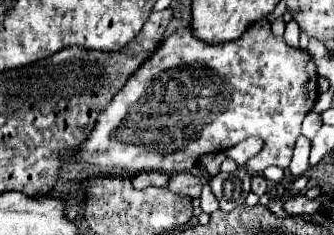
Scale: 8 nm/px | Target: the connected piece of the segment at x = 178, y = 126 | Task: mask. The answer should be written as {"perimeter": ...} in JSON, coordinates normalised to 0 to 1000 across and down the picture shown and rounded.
{"perimeter":[[[781,85],[769,102],[757,102],[716,170],[698,170],[698,179],[680,179],[680,187],[656,187],[656,196],[626,196],[626,187],[608,187],[596,170],[584,170],[584,153],[572,145],[566,119],[542,119],[530,128],[524,145],[512,145],[482,196],[476,213],[434,264],[416,281],[416,298],[380,340],[380,357],[356,383],[356,400],[344,409],[344,426],[302,477],[278,562],[260,579],[260,596],[243,613],[243,630],[231,647],[213,647],[195,664],[195,681],[219,681],[225,664],[237,664],[243,681],[266,689],[266,698],[290,698],[290,706],[356,706],[368,715],[374,732],[416,732],[416,723],[482,723],[482,732],[500,732],[500,740],[530,740],[530,732],[560,732],[572,723],[590,681],[608,664],[608,655],[632,655],[632,647],[668,647],[716,604],[728,604],[734,587],[746,579],[775,579],[787,587],[787,630],[775,655],[763,655],[743,681],[734,711],[749,745],[784,740],[793,715],[805,706],[835,706],[835,715],[859,715],[865,689],[871,689],[871,655],[877,655],[877,621],[883,621],[883,596],[895,587],[901,570],[901,519],[913,502],[913,485],[937,460],[949,426],[949,289],[943,289],[943,264],[937,247],[907,221],[907,213],[883,213],[883,204],[865,204],[853,187],[847,162],[823,153],[811,136],[811,102],[805,85]]]}

